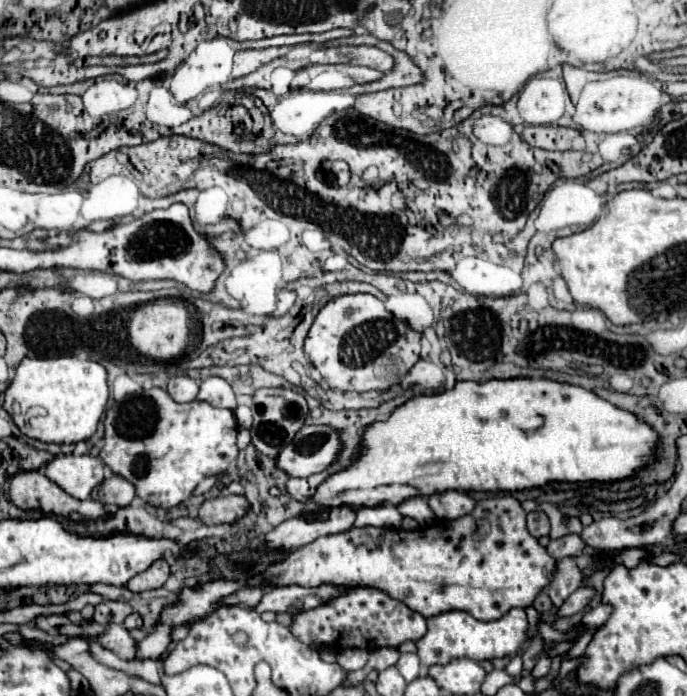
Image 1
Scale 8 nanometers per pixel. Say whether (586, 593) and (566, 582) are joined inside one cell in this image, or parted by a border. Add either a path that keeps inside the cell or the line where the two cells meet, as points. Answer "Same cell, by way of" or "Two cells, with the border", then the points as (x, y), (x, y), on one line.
Two cells, with the border (557, 608), (576, 589), (581, 587)

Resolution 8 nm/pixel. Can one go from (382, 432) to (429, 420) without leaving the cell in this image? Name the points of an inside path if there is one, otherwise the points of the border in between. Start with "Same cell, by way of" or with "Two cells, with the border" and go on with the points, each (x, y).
Same cell, by way of (405, 426)

